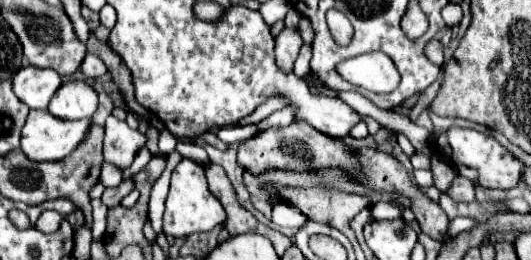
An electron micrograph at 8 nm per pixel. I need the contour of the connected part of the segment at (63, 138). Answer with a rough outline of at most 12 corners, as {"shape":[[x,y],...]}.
{"shape":[[34,109],[20,147],[60,161],[86,141],[92,117],[64,121]]}

